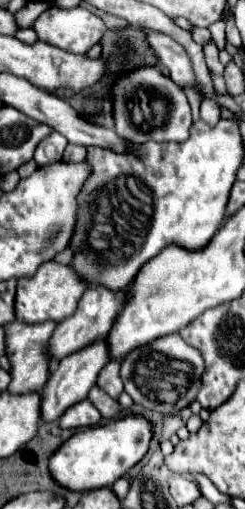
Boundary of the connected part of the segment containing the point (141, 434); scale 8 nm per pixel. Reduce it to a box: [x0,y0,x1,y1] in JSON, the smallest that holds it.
[50,414,152,492]

